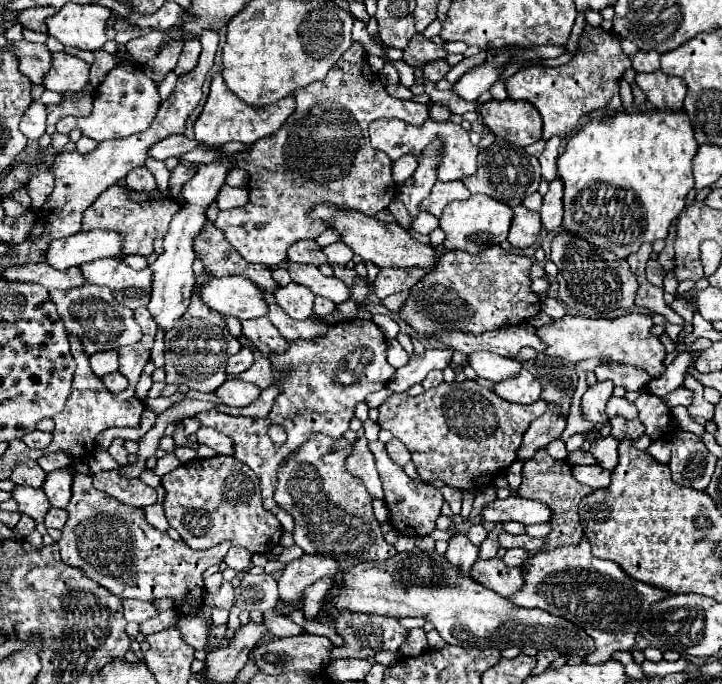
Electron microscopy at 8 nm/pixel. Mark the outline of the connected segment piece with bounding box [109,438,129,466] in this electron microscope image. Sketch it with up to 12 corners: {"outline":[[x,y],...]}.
{"outline":[[117,438],[111,442],[109,452],[117,462],[127,464],[125,440]]}

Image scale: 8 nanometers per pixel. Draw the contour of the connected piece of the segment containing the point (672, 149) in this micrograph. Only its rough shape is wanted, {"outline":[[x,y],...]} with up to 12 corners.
{"outline":[[685,110],[591,118],[557,160],[563,228],[619,258],[693,188]]}

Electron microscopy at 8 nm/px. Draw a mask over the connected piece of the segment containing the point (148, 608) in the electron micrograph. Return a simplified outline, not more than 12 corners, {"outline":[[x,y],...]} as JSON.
{"outline":[[123,600],[127,622],[145,622],[157,614],[151,602]]}

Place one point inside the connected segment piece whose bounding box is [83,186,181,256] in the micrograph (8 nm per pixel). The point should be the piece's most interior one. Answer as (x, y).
(140, 224)

